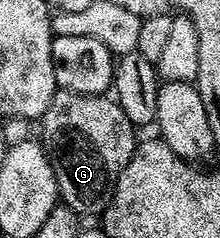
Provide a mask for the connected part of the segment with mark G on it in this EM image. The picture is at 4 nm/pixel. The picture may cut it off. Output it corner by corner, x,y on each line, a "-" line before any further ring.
56,91
41,117
41,143
51,159
57,178
59,199
80,217
98,217
107,209
121,170
135,152
136,125
125,118
125,110
110,95
90,96
80,92

